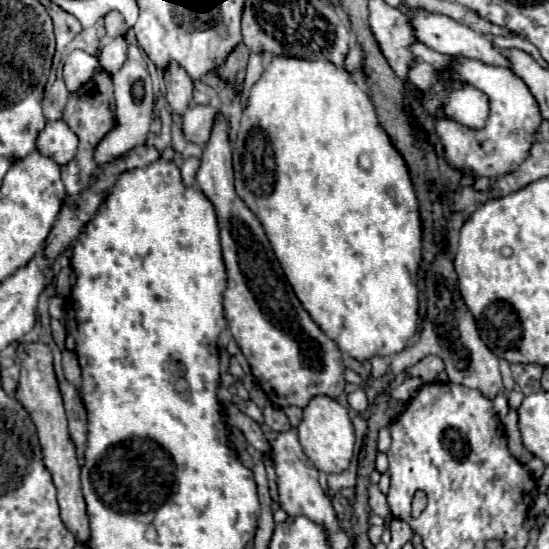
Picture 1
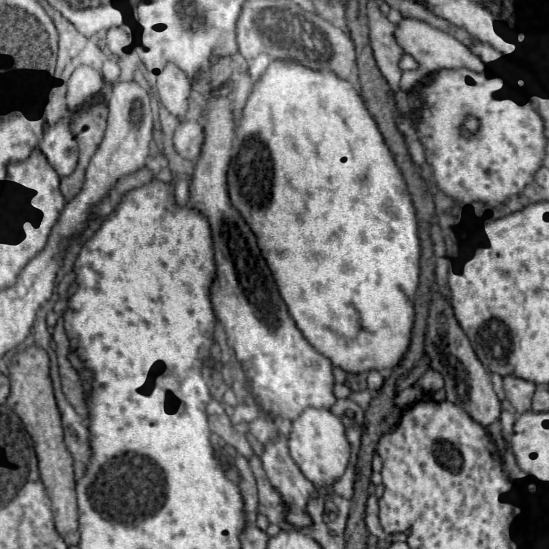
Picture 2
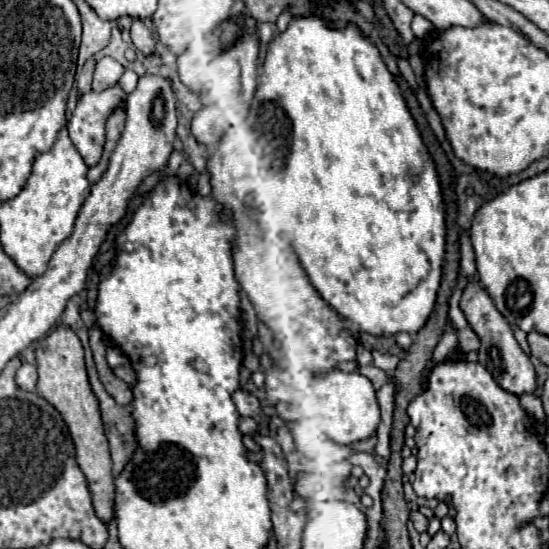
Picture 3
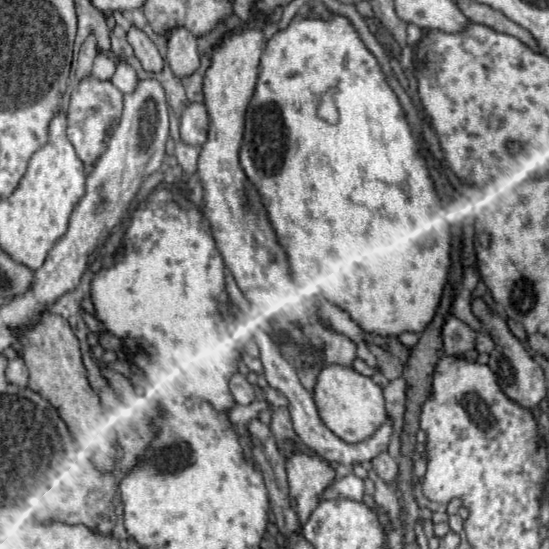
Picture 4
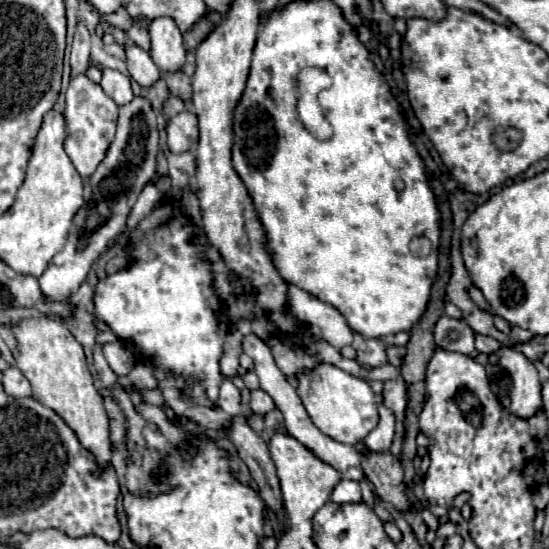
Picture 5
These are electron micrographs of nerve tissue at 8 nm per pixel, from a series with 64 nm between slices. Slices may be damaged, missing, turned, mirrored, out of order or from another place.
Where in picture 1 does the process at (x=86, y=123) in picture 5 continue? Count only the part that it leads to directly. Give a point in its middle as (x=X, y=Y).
(x=56, y=143)

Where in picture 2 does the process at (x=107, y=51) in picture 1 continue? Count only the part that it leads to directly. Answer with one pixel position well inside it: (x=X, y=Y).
(x=112, y=72)

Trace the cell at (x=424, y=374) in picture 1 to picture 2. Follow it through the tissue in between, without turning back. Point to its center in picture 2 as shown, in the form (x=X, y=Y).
(x=431, y=381)

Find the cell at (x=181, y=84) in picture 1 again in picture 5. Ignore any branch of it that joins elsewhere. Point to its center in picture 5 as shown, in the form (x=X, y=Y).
(x=169, y=47)

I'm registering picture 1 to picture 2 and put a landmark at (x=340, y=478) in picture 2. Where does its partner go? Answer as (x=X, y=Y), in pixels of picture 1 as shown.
(x=347, y=461)

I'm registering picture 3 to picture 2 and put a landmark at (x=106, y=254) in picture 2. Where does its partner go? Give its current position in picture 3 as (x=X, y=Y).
(x=134, y=241)

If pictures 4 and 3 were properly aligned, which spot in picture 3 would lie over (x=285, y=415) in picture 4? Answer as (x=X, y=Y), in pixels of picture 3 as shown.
(x=284, y=424)

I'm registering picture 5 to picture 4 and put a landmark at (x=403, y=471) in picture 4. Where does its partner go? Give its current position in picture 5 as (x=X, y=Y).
(x=401, y=474)

